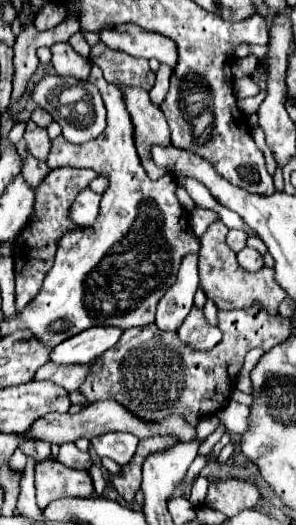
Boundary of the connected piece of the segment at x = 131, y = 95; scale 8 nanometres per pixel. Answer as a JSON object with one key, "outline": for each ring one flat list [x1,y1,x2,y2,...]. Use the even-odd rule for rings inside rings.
{"outline":[[121,86,119,88,123,92,123,100,125,100,125,108,131,116,133,122,133,136,135,136,135,148,137,154,143,162,143,168,147,170,147,174,155,180,163,174,169,174,169,170,161,170,159,166,155,166,151,154,149,154,149,146,153,142,165,146,165,142,171,142,169,138,169,126,165,122,163,112,151,104,149,100,149,92,143,88,135,88,135,86]]}

